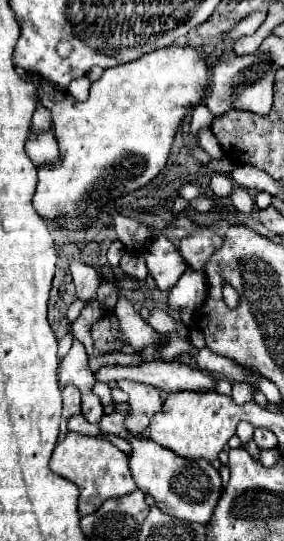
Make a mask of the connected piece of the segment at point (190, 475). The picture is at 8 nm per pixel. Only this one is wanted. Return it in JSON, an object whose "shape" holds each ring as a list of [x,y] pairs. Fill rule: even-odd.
{"shape":[[[125,411],[105,415],[99,421],[99,429],[103,437],[115,435],[131,445],[131,453],[129,453],[131,475],[137,487],[149,493],[155,499],[155,505],[163,513],[193,523],[207,523],[211,519],[211,511],[217,505],[215,497],[221,495],[221,477],[219,471],[207,459],[181,459],[179,455],[173,455],[173,451],[161,447],[151,439],[129,435],[129,431],[125,431]]]}

